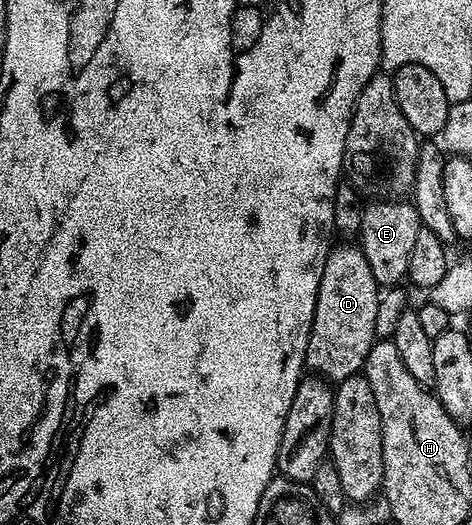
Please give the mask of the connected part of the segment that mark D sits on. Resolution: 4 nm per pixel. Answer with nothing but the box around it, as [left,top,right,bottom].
[305,242,380,382]

